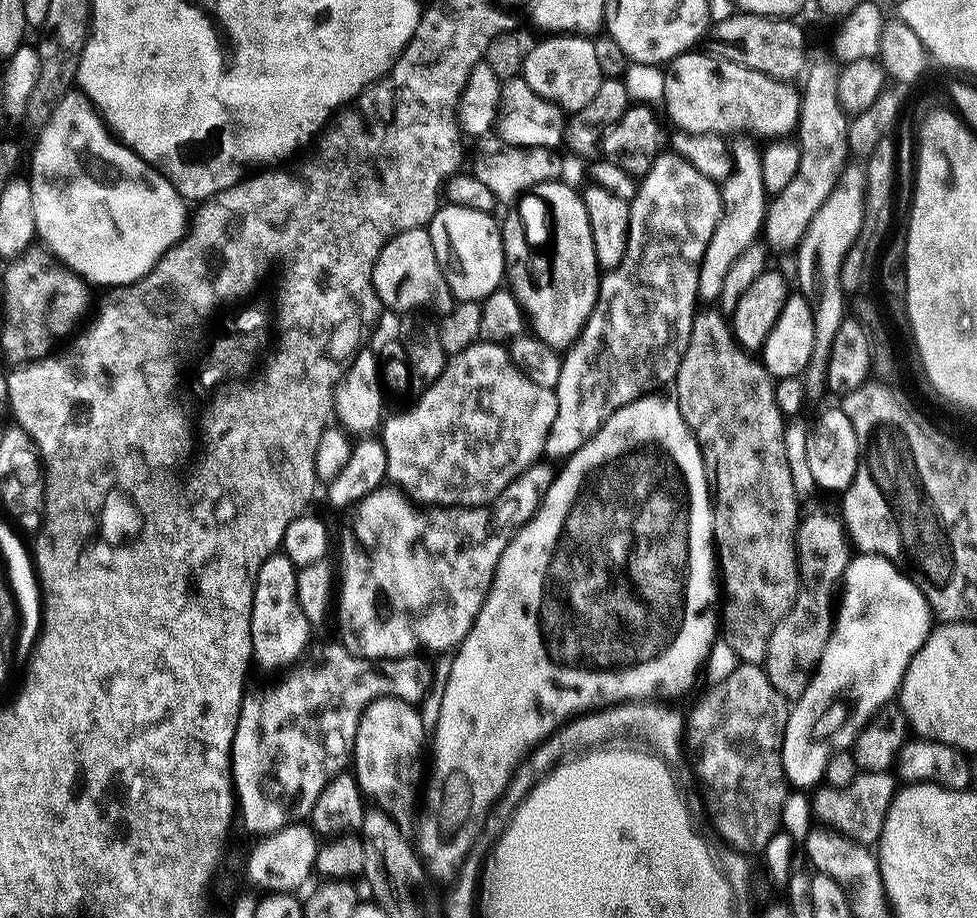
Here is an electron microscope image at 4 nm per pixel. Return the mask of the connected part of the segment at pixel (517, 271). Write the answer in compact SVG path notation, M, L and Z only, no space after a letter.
M548 180L534 190L535 195L552 203L550 220L554 225L554 235L550 240L552 265L549 268L532 268L534 248L528 244L526 234L520 226L504 226L500 230L507 287L519 302L531 331L539 340L557 350L567 349L578 339L584 323L594 310L596 297L600 295L602 275L594 254L594 238L583 195L564 183L560 180Z

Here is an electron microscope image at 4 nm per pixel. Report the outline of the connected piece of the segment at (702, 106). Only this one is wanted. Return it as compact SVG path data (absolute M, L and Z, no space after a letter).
M693 50L683 52L669 60L663 69L664 97L663 106L668 107L668 116L684 134L721 134L720 132L740 132L744 120L760 136L784 138L797 131L800 122L800 92L792 89L786 80L775 80L758 70L750 70L724 56L717 56Z

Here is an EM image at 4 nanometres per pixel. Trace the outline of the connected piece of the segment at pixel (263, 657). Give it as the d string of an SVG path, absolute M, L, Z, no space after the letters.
M277 554L262 562L256 575L250 634L255 663L260 663L264 668L280 668L288 663L291 665L299 661L309 647L310 625L296 601L297 571L296 565L290 562L288 556Z

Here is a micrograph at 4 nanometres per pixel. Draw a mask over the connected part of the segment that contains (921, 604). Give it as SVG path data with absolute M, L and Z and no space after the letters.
M853 555L844 572L842 592L843 588L844 597L841 600L839 597L838 611L834 616L826 650L816 663L812 681L791 705L796 712L796 752L800 752L800 748L816 748L816 740L840 740L840 725L852 724L852 720L860 720L860 716L864 716L864 708L856 712L852 704L868 704L868 712L876 716L876 704L884 707L899 693L900 683L904 680L914 654L926 642L929 629L934 624L932 609L928 607L916 583L885 556Z

